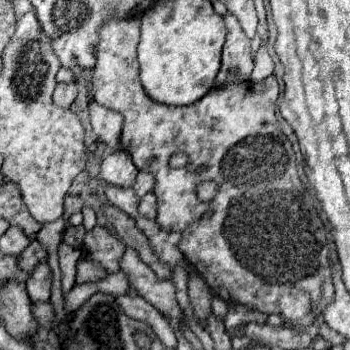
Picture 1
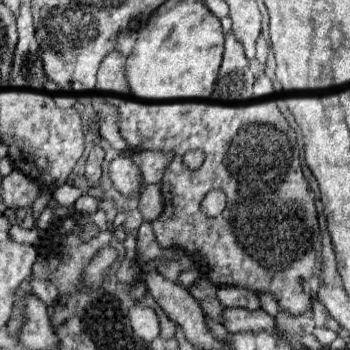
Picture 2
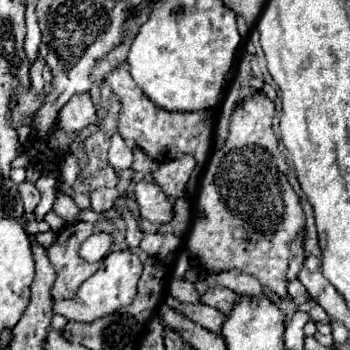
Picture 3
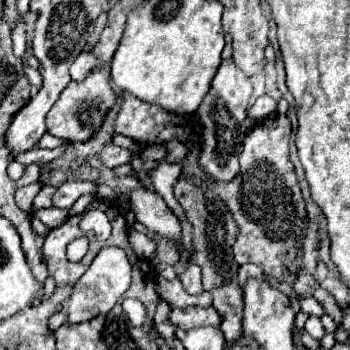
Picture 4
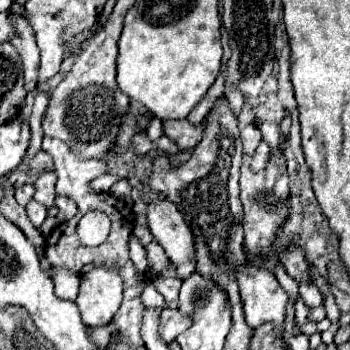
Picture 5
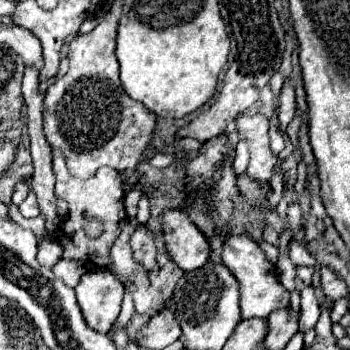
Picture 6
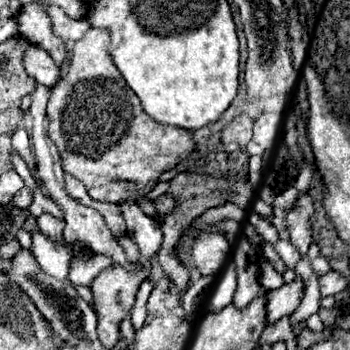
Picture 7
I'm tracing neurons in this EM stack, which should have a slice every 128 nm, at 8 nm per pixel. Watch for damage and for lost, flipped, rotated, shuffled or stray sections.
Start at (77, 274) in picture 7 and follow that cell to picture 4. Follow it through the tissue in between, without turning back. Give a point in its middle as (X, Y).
(36, 345)

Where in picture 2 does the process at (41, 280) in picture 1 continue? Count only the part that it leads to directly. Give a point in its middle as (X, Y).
(47, 292)

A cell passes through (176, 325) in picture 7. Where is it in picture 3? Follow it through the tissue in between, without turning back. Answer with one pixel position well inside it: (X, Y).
(207, 317)

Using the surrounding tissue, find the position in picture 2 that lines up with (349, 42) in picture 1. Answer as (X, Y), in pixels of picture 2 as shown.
(349, 58)

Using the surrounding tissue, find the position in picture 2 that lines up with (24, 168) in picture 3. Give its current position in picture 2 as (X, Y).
(16, 156)

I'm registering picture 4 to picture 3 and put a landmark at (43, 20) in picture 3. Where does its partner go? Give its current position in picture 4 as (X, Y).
(36, 18)

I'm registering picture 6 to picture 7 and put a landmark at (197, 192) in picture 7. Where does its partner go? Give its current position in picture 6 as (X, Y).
(183, 186)

